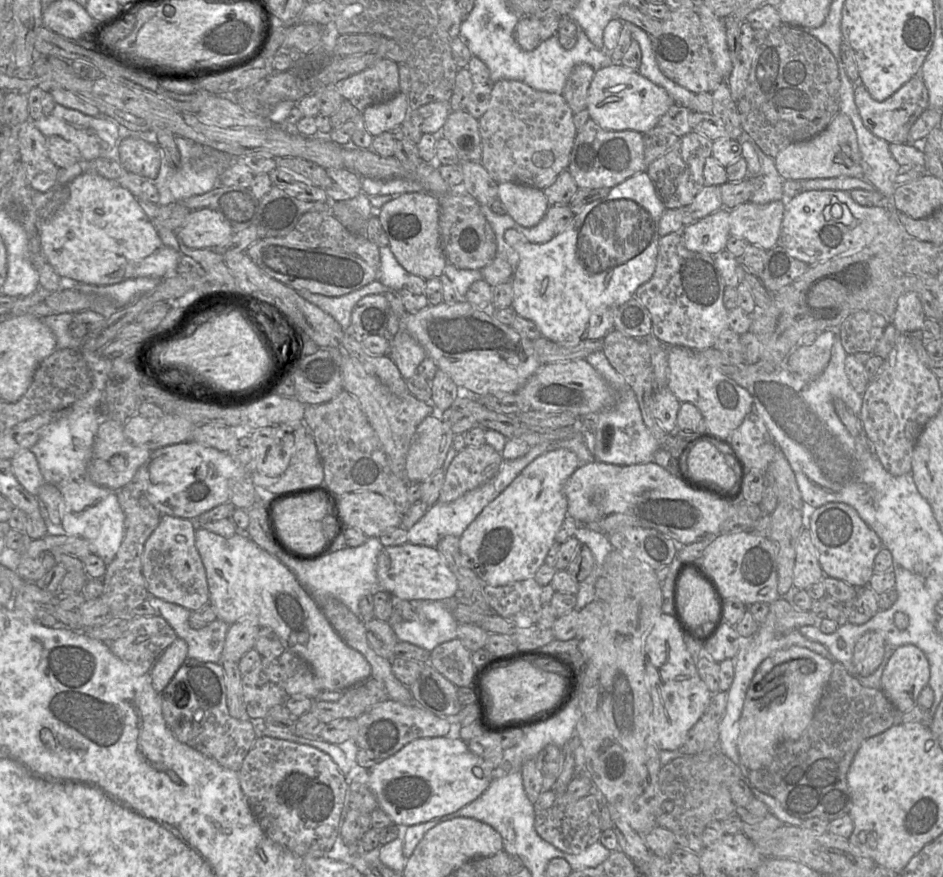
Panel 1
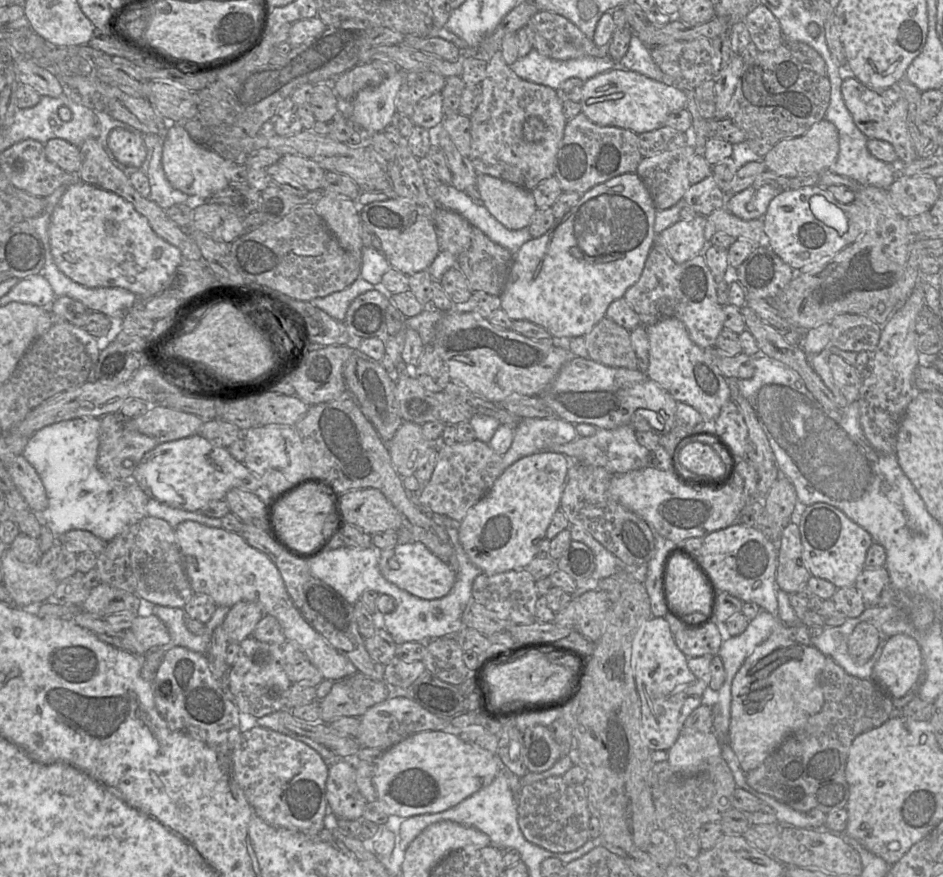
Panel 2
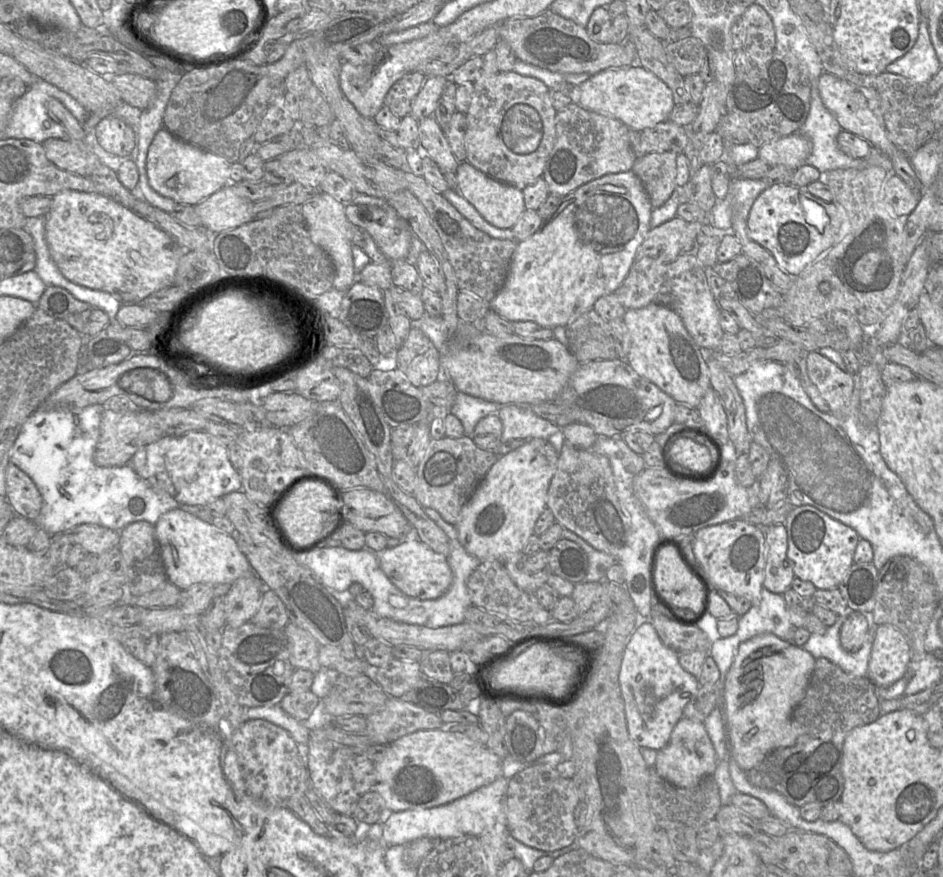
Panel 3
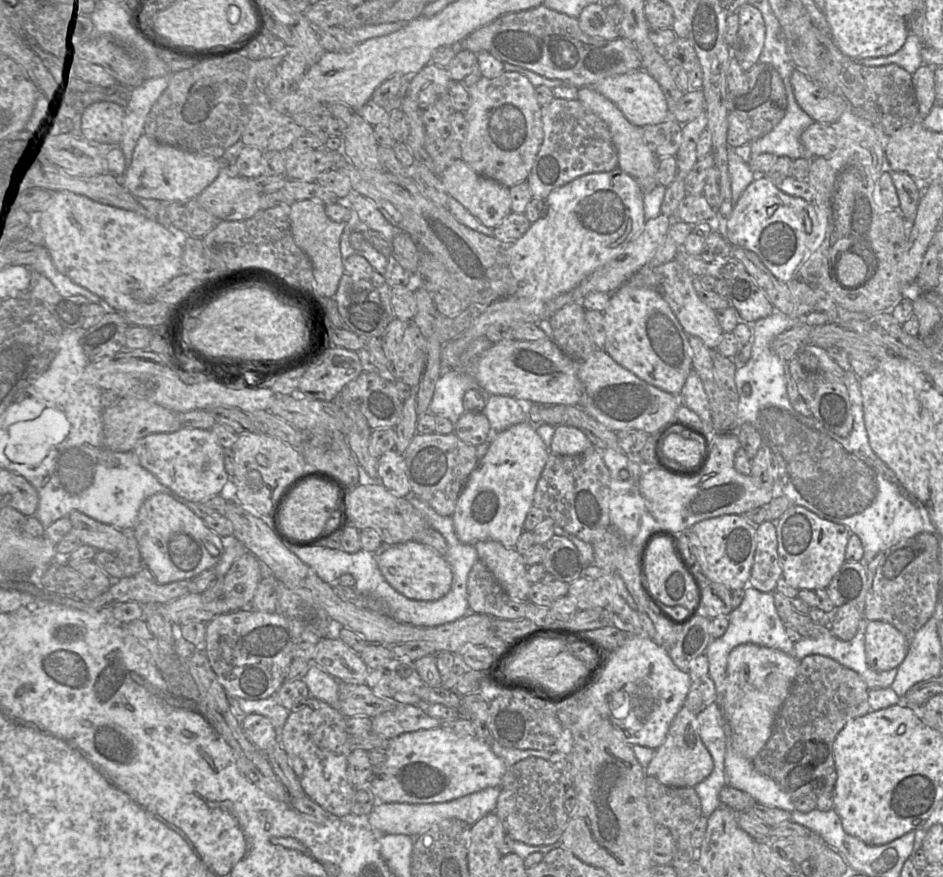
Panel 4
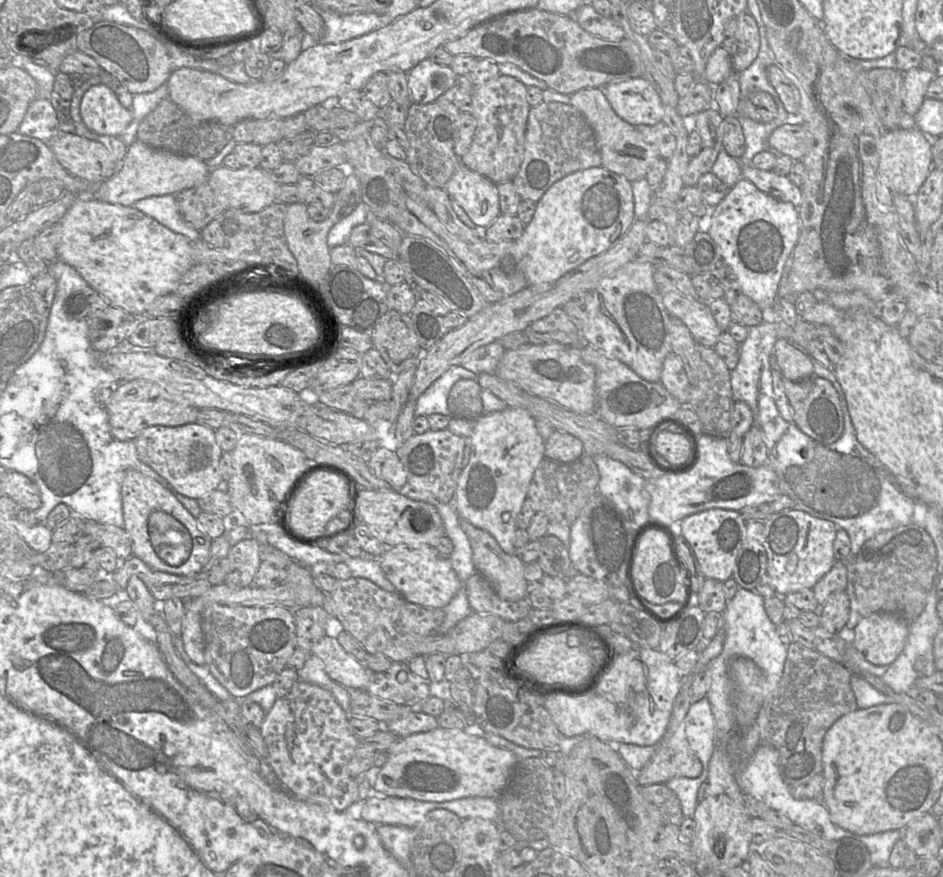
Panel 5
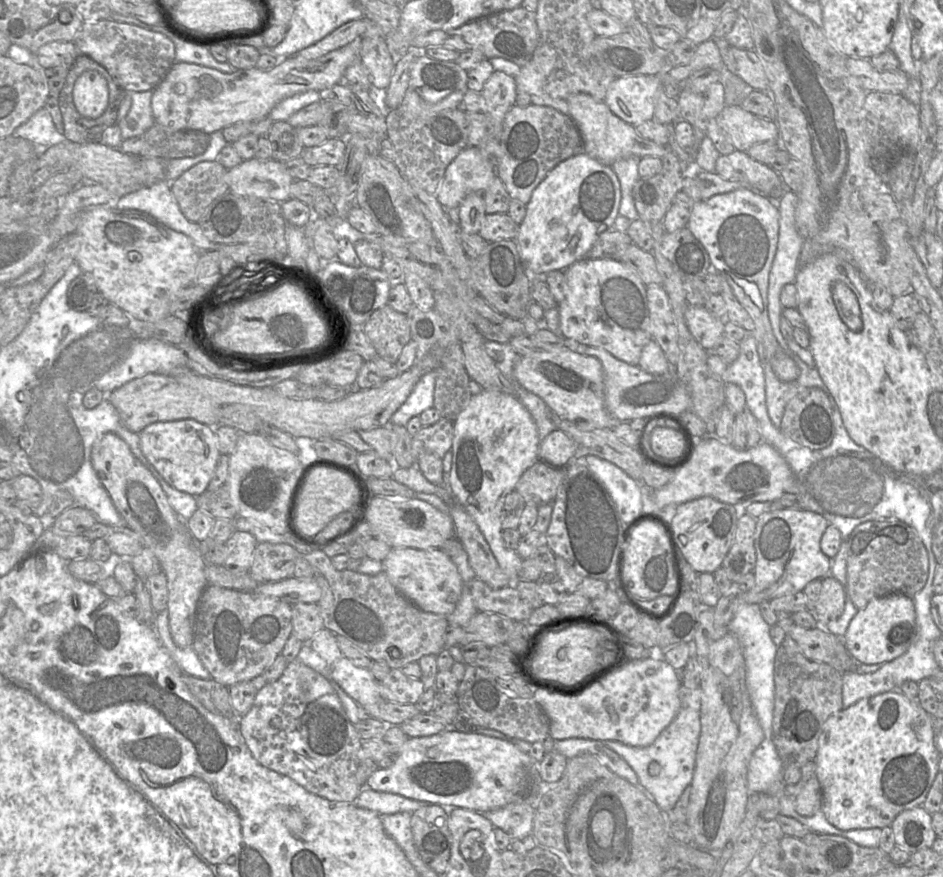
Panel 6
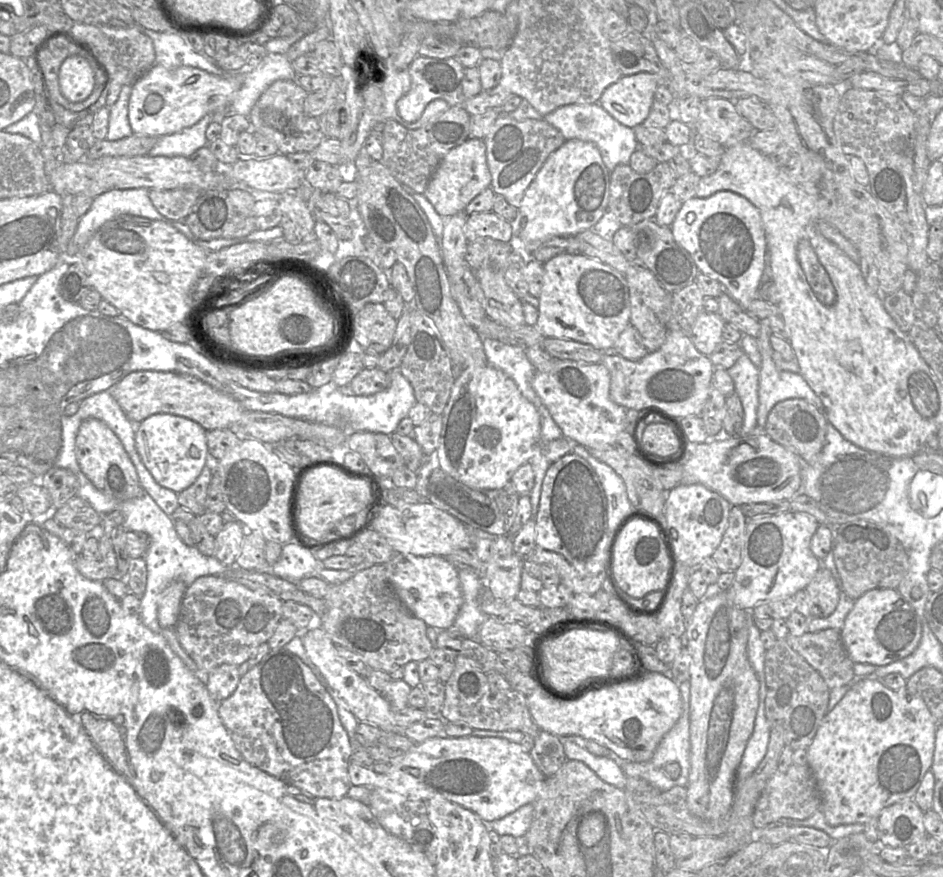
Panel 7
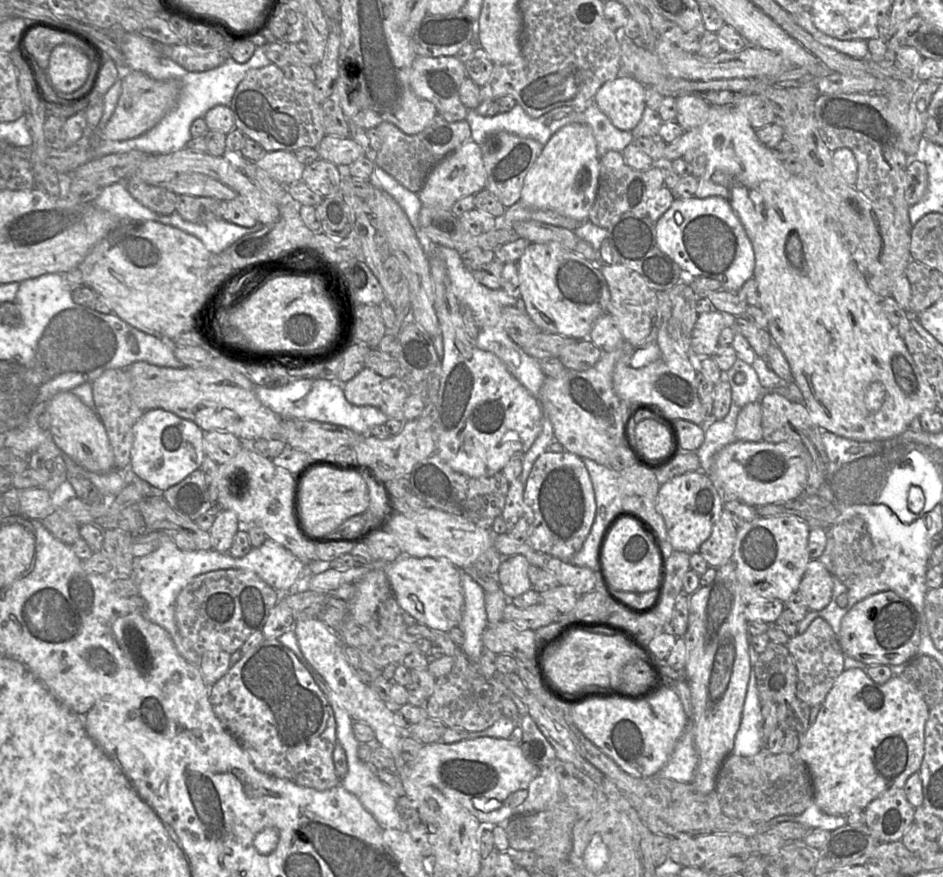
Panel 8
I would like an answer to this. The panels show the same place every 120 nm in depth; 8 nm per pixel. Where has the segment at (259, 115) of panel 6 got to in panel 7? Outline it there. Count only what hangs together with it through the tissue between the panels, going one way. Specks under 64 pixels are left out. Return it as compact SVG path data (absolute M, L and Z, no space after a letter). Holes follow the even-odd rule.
M154 64L131 85L128 119L133 134L161 137L191 127L207 114L230 113L227 108L241 88L245 73L214 75L190 66L168 69Z

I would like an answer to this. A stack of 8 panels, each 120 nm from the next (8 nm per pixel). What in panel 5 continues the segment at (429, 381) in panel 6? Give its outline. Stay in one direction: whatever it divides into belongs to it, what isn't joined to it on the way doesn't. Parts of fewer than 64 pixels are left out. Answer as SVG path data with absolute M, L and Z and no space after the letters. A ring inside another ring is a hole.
M462 366L450 368L417 399L415 415L428 417L431 414L442 414L449 416L448 395L452 386L460 379L477 380L477 375Z

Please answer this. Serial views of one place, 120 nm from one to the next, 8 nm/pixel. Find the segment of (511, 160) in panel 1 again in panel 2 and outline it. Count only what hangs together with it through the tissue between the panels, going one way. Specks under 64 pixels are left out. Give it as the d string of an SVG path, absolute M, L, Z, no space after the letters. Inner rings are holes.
M496 51L487 61L487 70L481 82L482 99L471 122L471 152L469 160L478 174L486 174L532 191L542 181L552 177L556 156L564 136L567 120L562 101L556 90L519 77Z

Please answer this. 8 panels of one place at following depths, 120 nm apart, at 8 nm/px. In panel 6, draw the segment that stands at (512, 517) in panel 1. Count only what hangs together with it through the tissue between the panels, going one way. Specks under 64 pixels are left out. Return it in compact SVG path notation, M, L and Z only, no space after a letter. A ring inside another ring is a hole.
M483 390L472 395L466 407L453 421L454 433L451 446L452 465L448 477L448 490L458 505L463 507L477 524L501 569L515 585L523 559L516 551L508 549L502 539L502 509L504 497L515 489L522 474L539 459L541 439L531 414L514 394Z

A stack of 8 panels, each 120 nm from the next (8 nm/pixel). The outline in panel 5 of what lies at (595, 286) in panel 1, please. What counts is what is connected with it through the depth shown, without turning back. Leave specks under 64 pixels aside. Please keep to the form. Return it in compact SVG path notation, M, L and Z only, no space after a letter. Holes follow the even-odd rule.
M593 167L579 170L555 182L544 193L542 198L536 203L536 210L531 222L525 226L523 234L518 240L516 240L519 251L519 260L521 262L522 270L524 272L528 285L540 285L556 282L565 274L579 267L590 258L604 253L609 248L611 248L618 240L623 238L635 221L634 197L631 183L632 182L630 182L624 176L615 174L603 167Z

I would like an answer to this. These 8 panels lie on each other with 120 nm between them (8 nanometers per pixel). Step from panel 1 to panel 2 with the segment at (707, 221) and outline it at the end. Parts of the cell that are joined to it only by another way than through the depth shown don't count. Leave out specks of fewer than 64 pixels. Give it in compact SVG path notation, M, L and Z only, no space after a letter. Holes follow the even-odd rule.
M696 216L691 220L678 220L656 234L655 244L665 248L676 263L683 263L698 254L703 254L708 242L704 236L706 217Z

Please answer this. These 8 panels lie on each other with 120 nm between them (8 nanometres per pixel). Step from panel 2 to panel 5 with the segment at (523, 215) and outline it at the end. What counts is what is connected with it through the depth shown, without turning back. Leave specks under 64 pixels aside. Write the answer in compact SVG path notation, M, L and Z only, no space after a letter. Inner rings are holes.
M461 164L444 187L475 225L487 228L500 216L497 184Z

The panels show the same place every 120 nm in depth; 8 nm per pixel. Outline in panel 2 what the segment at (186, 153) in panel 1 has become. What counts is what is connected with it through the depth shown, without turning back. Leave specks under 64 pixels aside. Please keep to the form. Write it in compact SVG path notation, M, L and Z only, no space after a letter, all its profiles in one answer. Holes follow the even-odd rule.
M158 135L146 175L150 185L150 199L166 210L175 204L190 202L191 198L175 189L165 176L161 162L163 139Z

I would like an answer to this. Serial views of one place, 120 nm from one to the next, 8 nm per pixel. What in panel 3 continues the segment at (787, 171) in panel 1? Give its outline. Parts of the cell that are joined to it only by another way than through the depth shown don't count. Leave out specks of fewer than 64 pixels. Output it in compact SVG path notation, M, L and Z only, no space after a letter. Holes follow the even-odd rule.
M796 132L762 145L758 149L758 156L770 166L784 165L795 170L806 164L811 151L810 140Z

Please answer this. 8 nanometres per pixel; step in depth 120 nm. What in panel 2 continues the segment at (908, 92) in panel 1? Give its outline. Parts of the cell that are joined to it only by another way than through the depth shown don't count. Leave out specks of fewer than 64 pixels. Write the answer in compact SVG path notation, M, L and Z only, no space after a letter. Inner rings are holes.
M848 77L843 79L841 93L854 123L868 139L889 142L898 156L899 165L907 165L918 158L907 127L908 102L899 91L893 88L873 90L854 77Z

